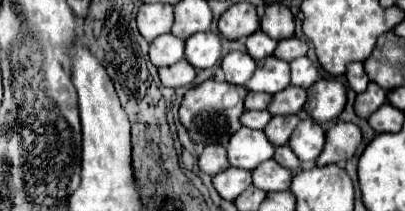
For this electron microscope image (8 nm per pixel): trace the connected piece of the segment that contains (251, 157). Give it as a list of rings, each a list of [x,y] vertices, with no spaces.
[[[241,127],[227,145],[227,155],[233,167],[241,169],[255,169],[263,161],[271,159],[275,153],[275,145],[267,141],[267,135],[257,129],[247,129]]]

